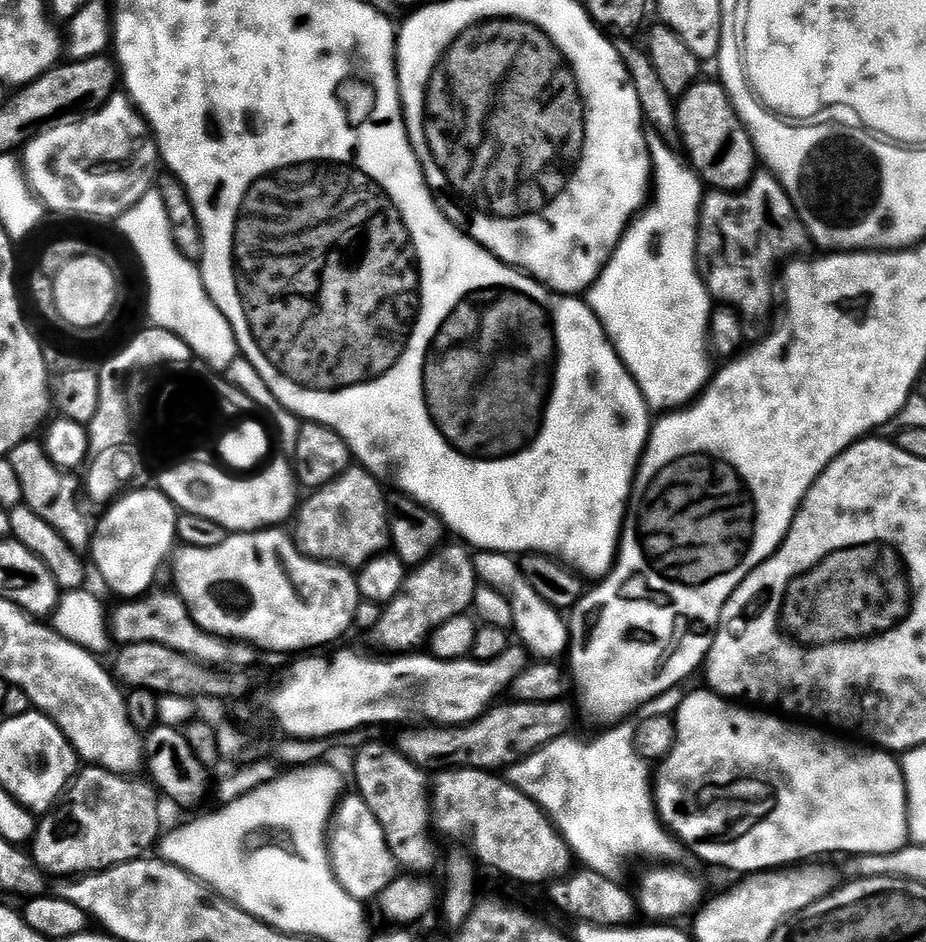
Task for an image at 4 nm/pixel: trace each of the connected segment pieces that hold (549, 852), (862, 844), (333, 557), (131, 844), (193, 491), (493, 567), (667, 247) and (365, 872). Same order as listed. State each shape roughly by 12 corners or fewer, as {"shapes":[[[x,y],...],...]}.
{"shapes":[[[448,766],[430,824],[520,884],[574,864],[548,815],[503,775]],[[711,690],[659,819],[739,874],[909,843],[891,752]],[[363,466],[294,516],[313,559],[353,570],[390,544],[388,497]],[[84,766],[30,855],[60,874],[141,859],[161,839],[147,779]],[[291,463],[259,479],[192,464],[159,491],[235,534],[297,511]],[[506,552],[475,553],[476,575],[510,602],[511,627],[533,657],[570,648],[565,613]],[[648,136],[650,203],[586,293],[652,410],[710,383],[702,181]],[[359,794],[326,828],[338,882],[375,901],[398,875],[386,834]]]}

